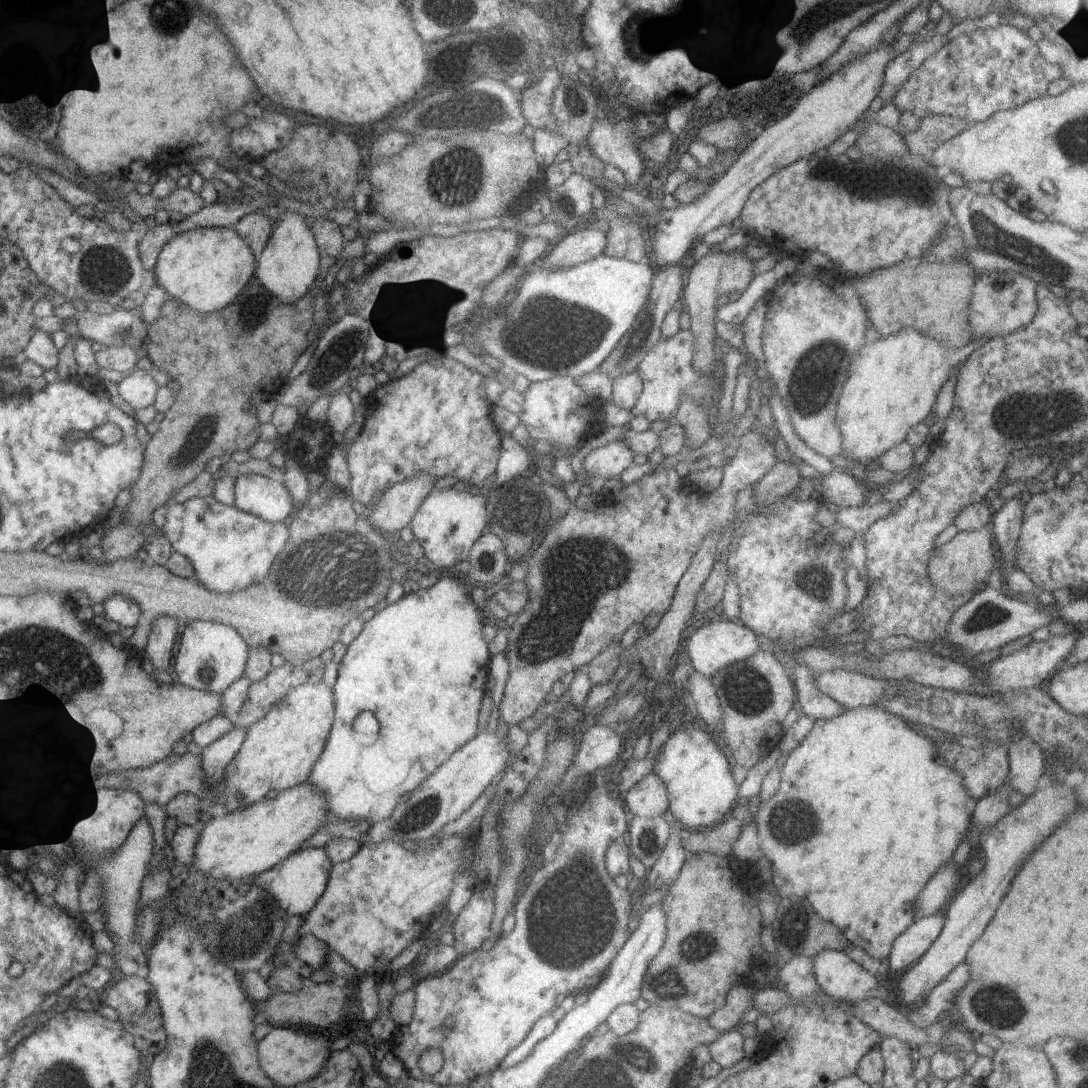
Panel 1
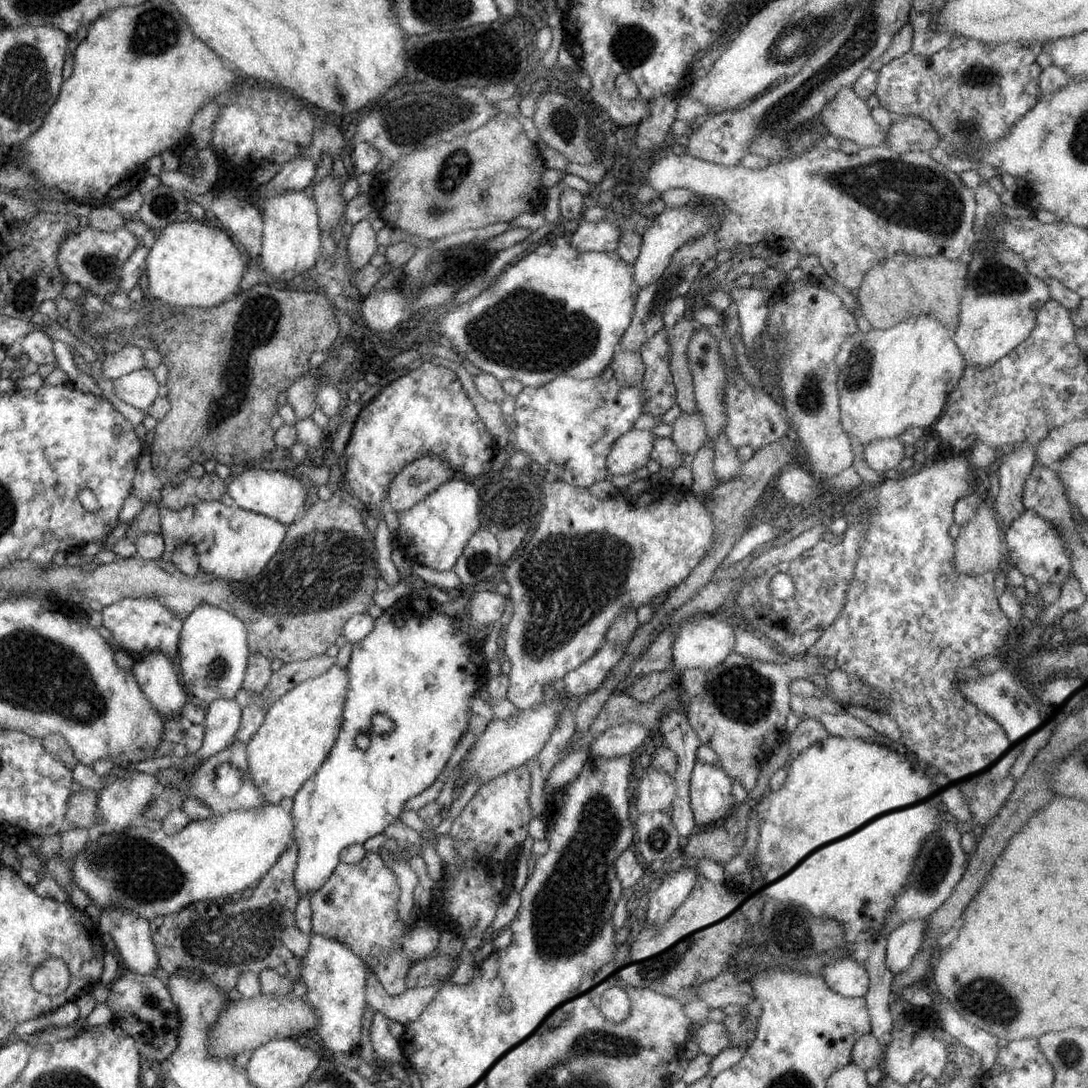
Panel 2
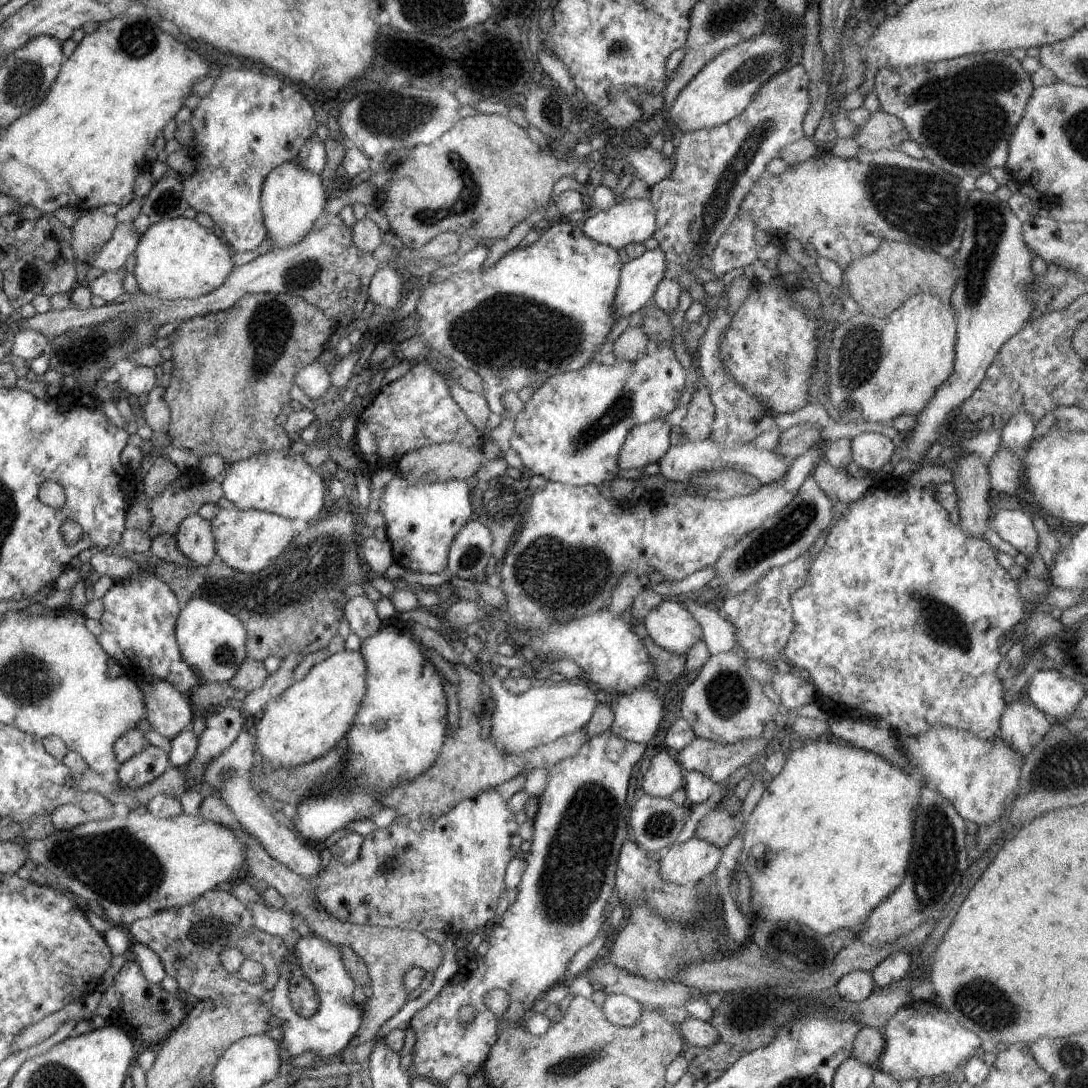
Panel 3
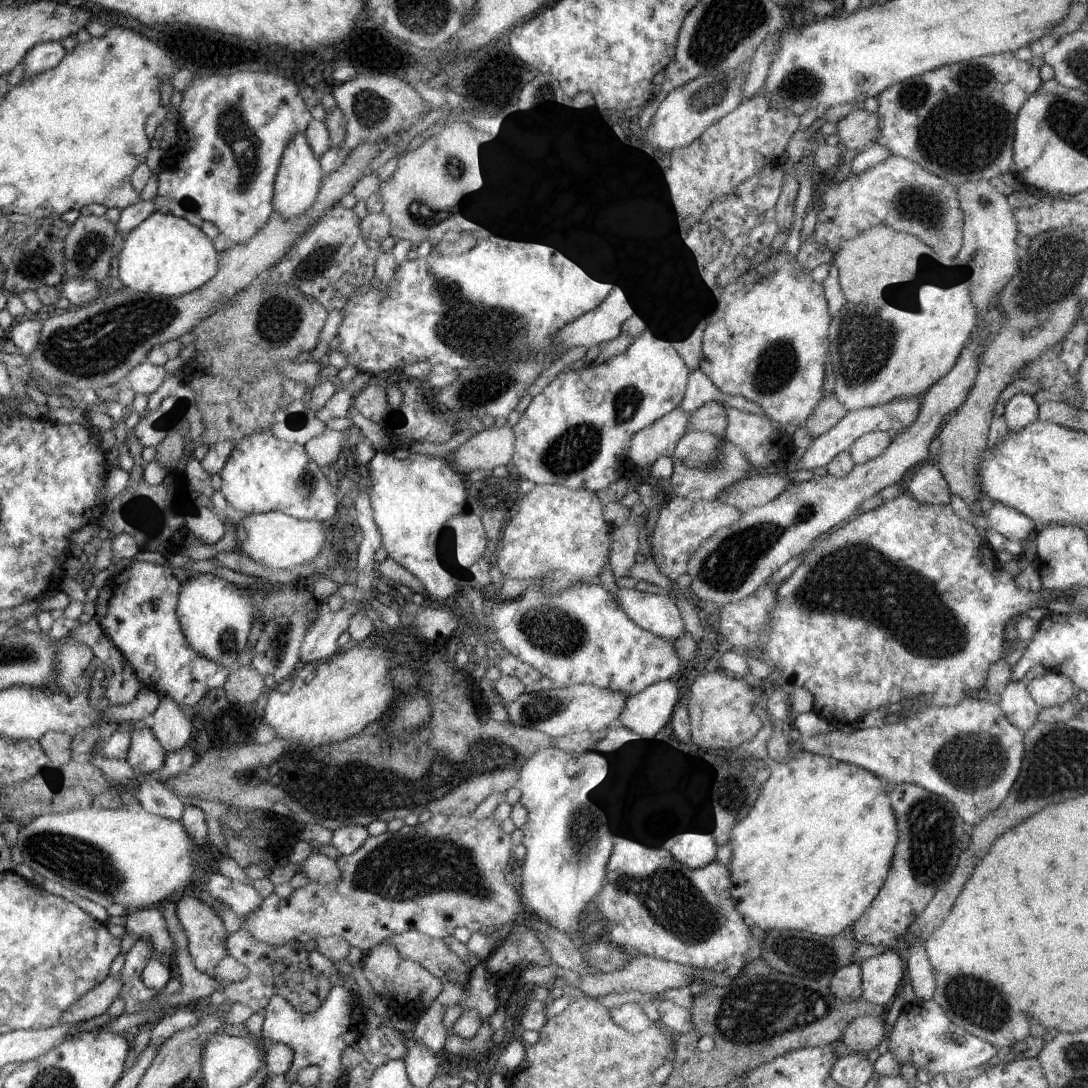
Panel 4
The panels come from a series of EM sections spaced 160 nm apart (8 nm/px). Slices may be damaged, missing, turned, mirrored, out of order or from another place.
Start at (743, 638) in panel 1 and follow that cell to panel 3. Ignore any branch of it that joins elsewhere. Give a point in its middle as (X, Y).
(673, 627)

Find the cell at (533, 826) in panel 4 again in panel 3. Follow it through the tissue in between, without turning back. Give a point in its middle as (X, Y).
(561, 906)

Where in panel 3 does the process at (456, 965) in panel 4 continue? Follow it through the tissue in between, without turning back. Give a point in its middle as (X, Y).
(390, 953)

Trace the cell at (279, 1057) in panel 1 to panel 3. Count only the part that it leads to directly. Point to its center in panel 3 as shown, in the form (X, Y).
(252, 1061)

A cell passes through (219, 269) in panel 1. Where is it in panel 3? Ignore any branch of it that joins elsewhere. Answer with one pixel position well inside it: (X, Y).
(178, 259)

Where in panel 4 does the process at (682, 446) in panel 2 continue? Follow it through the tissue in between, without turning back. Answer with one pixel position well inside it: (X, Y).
(712, 418)

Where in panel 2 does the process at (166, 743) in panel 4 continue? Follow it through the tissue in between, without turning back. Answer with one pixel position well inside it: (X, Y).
(158, 677)

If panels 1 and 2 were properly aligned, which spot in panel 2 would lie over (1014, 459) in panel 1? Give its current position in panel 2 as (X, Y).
(1017, 464)

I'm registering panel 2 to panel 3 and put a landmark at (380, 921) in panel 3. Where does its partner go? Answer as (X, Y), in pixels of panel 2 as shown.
(384, 927)

